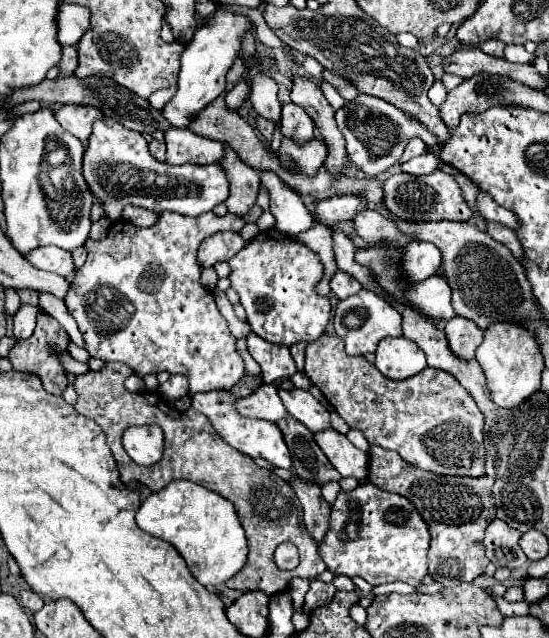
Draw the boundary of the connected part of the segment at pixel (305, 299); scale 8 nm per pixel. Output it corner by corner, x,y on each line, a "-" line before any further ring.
272,228
250,240
228,264
232,268
232,288
240,296
254,334
282,346
294,346
298,342
310,344
324,334
332,304
328,296
318,292
322,262
308,246

